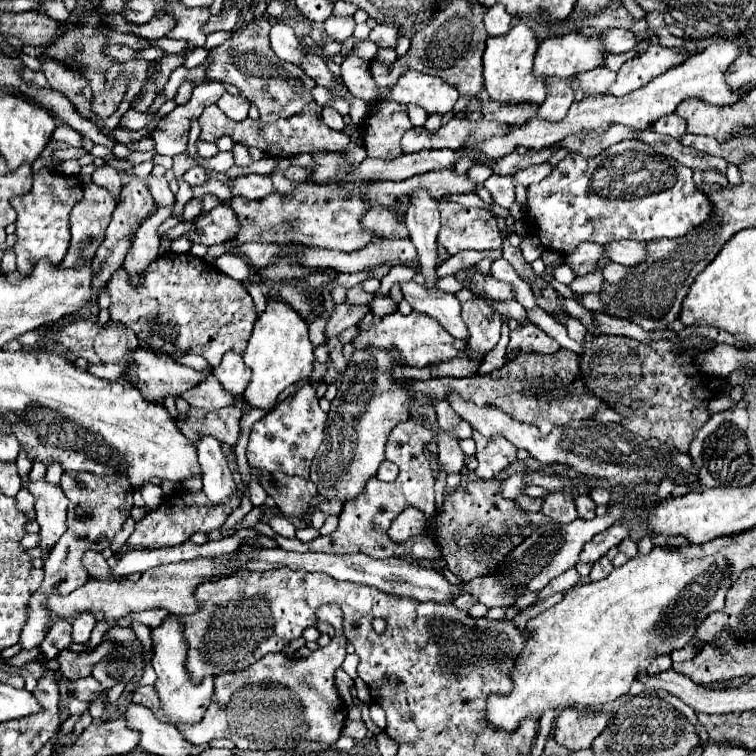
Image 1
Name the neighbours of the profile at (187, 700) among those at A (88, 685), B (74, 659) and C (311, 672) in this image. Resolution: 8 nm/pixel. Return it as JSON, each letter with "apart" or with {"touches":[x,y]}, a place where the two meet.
{"A":"apart","B":"apart","C":{"touches":[206,709]}}

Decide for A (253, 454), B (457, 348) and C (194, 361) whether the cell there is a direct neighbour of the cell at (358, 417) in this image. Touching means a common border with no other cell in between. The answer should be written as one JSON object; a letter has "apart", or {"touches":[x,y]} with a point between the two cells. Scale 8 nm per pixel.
{"A":{"touches":[319,446]},"B":{"touches":[383,349]},"C":"apart"}

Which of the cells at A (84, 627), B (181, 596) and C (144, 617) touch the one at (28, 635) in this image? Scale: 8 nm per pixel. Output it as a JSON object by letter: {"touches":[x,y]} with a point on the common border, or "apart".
{"A":"apart","B":{"touches":[61,595]},"C":"apart"}

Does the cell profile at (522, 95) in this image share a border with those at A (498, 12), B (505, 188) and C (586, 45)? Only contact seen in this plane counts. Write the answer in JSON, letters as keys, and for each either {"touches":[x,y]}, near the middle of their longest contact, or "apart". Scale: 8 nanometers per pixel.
{"A":{"touches":[501,34]},"B":"apart","C":{"touches":[533,64]}}

